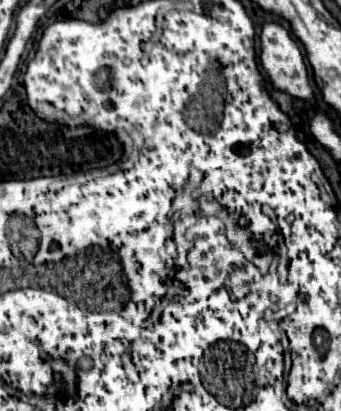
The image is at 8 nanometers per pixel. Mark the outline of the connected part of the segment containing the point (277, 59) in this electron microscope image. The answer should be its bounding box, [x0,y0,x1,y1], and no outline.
[259,22,313,102]

